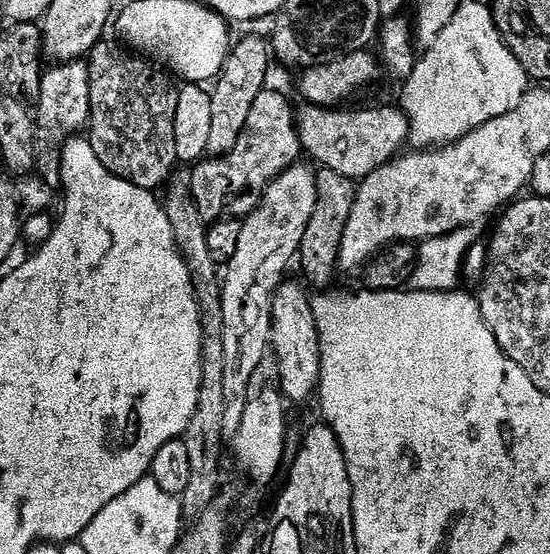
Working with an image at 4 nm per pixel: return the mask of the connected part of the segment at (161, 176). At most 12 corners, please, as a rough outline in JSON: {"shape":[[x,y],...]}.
{"shape":[[102,39],[86,131],[107,170],[153,191],[177,166],[179,88]]}

